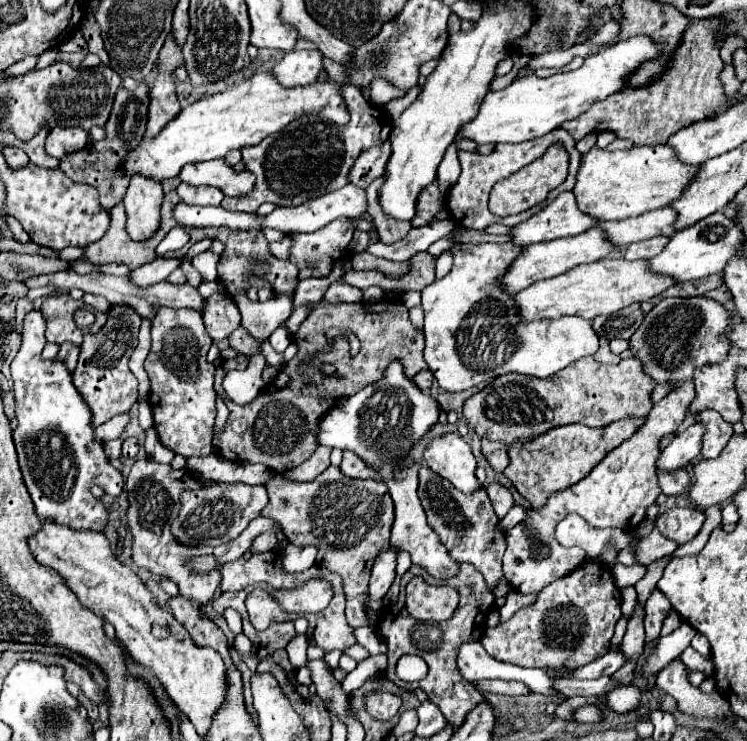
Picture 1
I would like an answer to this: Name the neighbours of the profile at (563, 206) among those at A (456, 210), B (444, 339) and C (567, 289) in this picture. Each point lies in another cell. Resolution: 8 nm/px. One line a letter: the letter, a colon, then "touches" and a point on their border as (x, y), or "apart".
A: touches (543, 207)
B: touches (515, 244)
C: apart

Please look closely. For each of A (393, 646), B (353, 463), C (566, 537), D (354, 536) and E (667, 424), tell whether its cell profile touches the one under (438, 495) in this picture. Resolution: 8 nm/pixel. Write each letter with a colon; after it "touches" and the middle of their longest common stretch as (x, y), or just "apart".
A: touches (480, 573)
B: apart
C: apart
D: apart
E: touches (503, 554)

